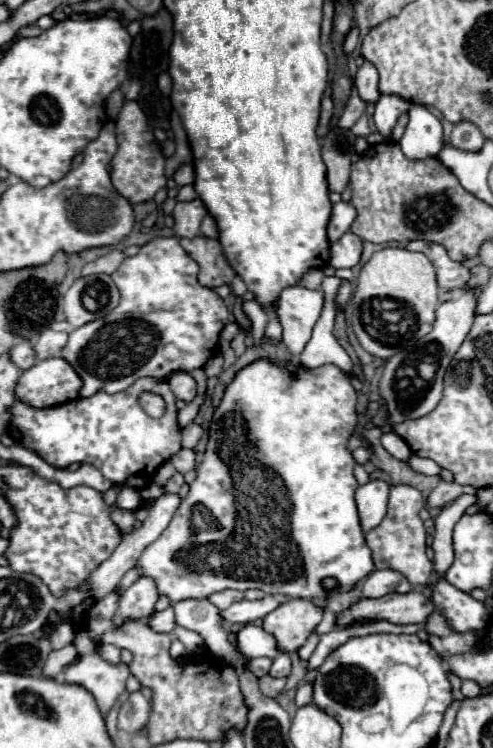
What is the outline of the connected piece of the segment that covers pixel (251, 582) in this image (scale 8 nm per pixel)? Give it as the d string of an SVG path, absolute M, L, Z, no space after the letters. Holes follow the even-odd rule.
M256 360L244 370L240 370L234 378L234 382L226 388L224 398L220 406L214 412L214 418L210 422L210 438L206 446L206 454L202 464L196 468L198 478L190 484L188 496L182 500L180 508L176 510L170 526L160 534L158 540L154 540L150 546L144 548L142 556L136 562L136 568L140 568L140 576L150 576L156 582L158 594L166 596L170 602L180 602L188 598L208 598L214 592L226 590L226 588L236 588L236 590L250 590L258 588L266 594L284 594L288 598L306 598L306 600L322 600L338 592L324 592L322 580L324 578L334 578L338 582L340 592L348 592L356 588L372 570L374 562L370 556L370 548L366 546L364 532L360 526L356 502L354 502L354 492L358 488L358 482L352 474L354 470L354 458L348 450L348 440L354 432L356 426L356 390L348 382L348 378L342 374L338 366L326 364L320 368L298 368L298 376L292 378L290 370L284 368L282 364L272 364L268 360ZM238 414L244 420L244 432L238 432Z

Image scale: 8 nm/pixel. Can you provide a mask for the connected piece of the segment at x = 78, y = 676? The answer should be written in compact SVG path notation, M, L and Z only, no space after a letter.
M82 630L76 634L74 644L78 652L82 652L82 660L64 670L64 680L68 684L80 684L90 690L100 712L106 716L118 696L126 690L126 680L130 676L128 664L110 664L104 658L96 656L96 652L90 652L92 640L82 640Z

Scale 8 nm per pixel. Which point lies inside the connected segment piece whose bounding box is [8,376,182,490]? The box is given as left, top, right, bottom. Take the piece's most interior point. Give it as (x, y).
(110, 431)

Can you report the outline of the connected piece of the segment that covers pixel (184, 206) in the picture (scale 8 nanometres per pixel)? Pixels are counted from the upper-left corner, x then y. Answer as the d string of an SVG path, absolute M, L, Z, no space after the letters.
M200 198L192 202L178 202L174 208L174 234L180 238L194 238L200 232L200 222L206 216L206 208Z

